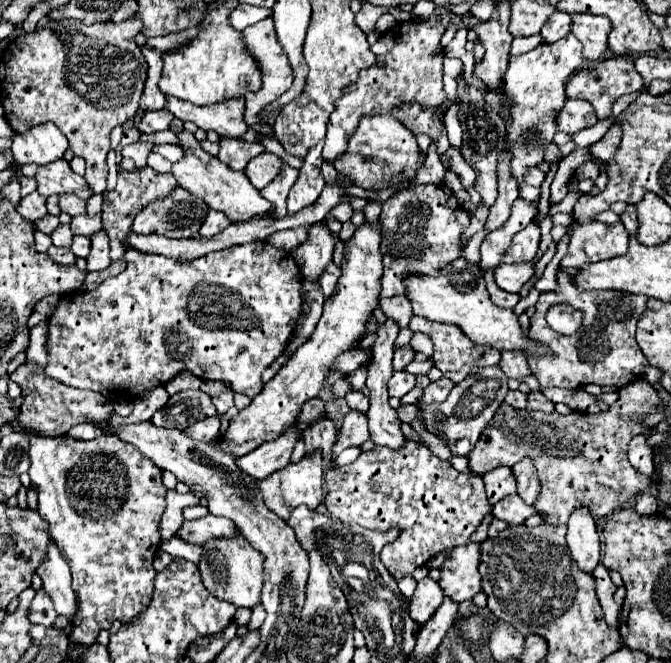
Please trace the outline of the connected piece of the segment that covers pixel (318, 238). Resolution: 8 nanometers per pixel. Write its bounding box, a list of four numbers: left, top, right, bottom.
[292,222,334,282]

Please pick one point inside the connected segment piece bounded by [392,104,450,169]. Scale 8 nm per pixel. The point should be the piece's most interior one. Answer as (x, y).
(417, 118)

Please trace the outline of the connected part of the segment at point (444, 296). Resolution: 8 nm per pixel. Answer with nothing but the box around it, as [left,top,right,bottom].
[406,258,548,356]

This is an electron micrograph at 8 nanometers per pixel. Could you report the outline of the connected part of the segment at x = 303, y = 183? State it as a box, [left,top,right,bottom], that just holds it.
[288,158,326,214]

